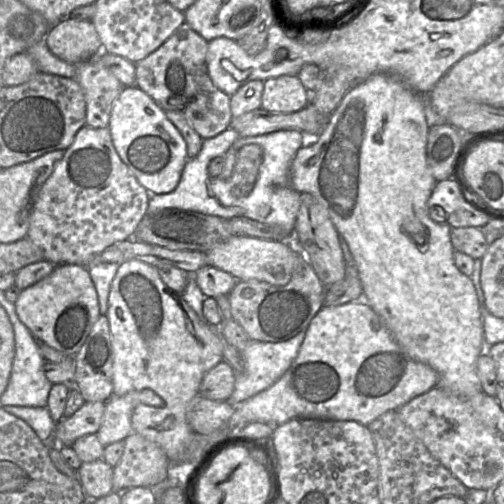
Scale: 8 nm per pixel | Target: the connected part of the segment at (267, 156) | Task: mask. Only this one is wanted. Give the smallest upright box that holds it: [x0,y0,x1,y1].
[147,127,307,235]

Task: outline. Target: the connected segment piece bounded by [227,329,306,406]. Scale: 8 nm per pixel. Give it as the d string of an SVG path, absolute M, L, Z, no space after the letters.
M302 329L296 336L281 342L262 342L250 339L245 349L241 351L244 363L243 372L236 373L234 391L227 401L237 406L273 385L291 366L305 337L306 329Z

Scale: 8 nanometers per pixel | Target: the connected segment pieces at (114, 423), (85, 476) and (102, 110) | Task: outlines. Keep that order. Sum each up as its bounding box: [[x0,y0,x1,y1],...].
[[96,389,162,446],[77,459,113,500],[74,54,124,127]]

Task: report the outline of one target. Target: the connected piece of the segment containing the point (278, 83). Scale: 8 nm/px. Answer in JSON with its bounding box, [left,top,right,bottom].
[261,75,310,113]

